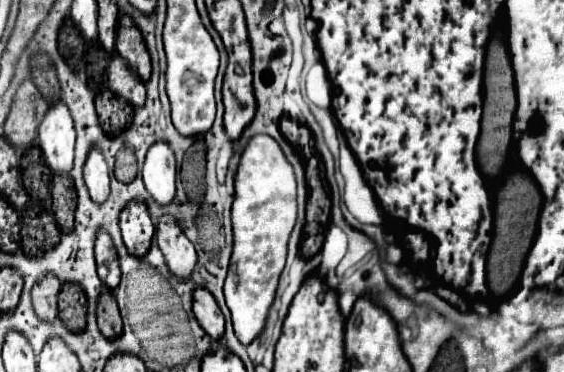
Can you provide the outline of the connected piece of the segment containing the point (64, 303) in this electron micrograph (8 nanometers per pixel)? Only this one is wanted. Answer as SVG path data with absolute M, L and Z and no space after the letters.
M66 282L58 294L58 316L64 326L72 332L82 332L86 328L88 298L80 284Z

